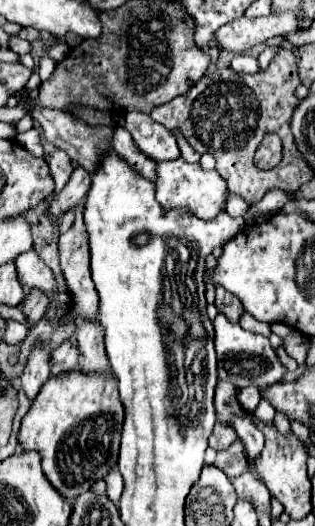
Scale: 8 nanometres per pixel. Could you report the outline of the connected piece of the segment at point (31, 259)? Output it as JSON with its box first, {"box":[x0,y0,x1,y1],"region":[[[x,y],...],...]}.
{"box":[16,248,56,292],"region":[[[34,248],[20,254],[16,260],[20,282],[28,288],[40,288],[44,292],[56,290],[56,278],[52,270],[42,262],[42,258],[36,254]]]}

